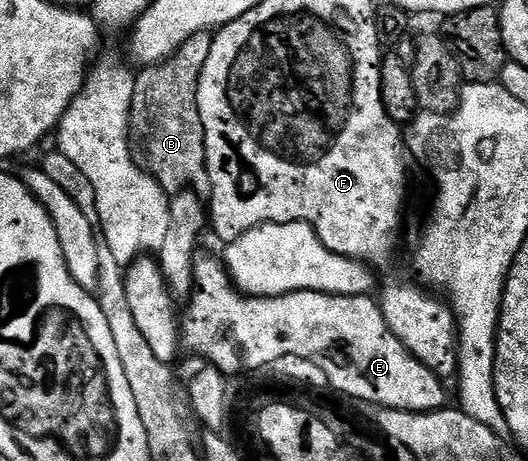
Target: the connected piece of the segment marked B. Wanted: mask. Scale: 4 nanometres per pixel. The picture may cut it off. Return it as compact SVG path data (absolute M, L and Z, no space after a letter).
M208 33L192 35L173 57L145 68L144 74L141 72L136 79L130 137L139 156L148 160L147 172L169 195L185 191L204 195L210 189L206 135L198 107L198 83L202 79L202 67L206 67L206 59L210 59L211 46L212 37Z

